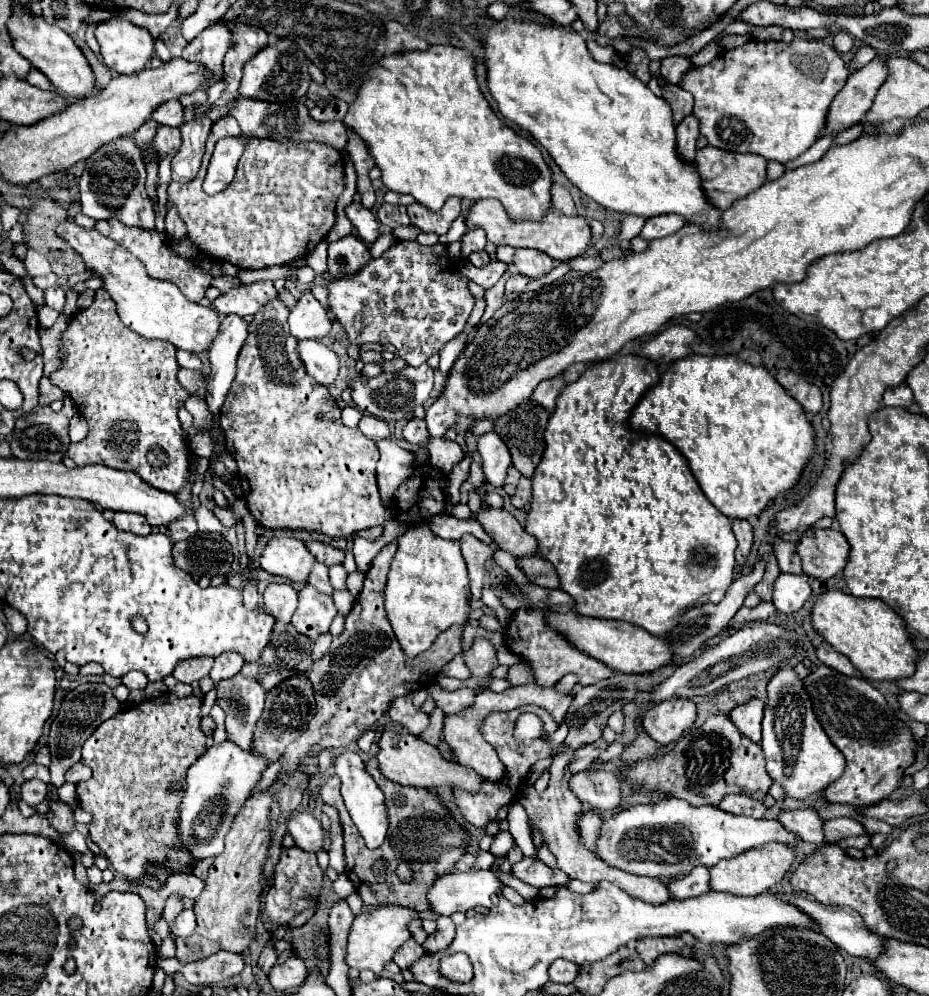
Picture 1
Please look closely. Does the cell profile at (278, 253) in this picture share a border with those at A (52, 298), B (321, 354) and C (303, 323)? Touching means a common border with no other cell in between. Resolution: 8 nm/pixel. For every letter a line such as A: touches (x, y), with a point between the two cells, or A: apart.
A: apart
B: apart
C: apart

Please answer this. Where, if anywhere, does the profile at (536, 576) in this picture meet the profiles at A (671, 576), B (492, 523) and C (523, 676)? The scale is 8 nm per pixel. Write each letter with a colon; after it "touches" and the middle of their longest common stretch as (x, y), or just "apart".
A: touches (551, 565)
B: touches (526, 555)
C: apart

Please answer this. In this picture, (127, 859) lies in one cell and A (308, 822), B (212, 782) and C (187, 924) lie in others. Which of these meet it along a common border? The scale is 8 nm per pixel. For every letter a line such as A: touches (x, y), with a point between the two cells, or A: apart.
A: apart
B: touches (178, 807)
C: apart

